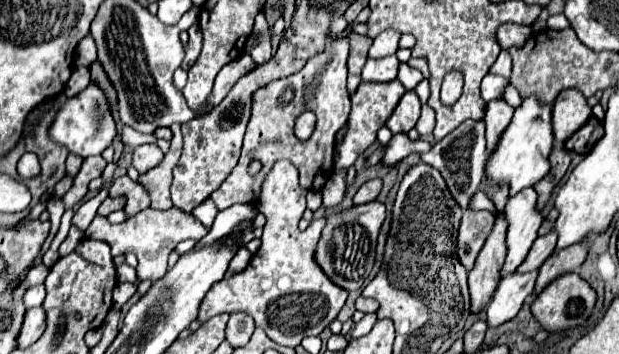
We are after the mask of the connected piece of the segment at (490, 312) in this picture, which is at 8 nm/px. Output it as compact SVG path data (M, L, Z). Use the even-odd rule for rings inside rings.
M531 270L525 274L513 272L499 282L495 296L487 306L487 326L495 328L495 326L511 320L513 316L517 316L527 294L533 294L533 290L535 290L537 272L539 270Z

